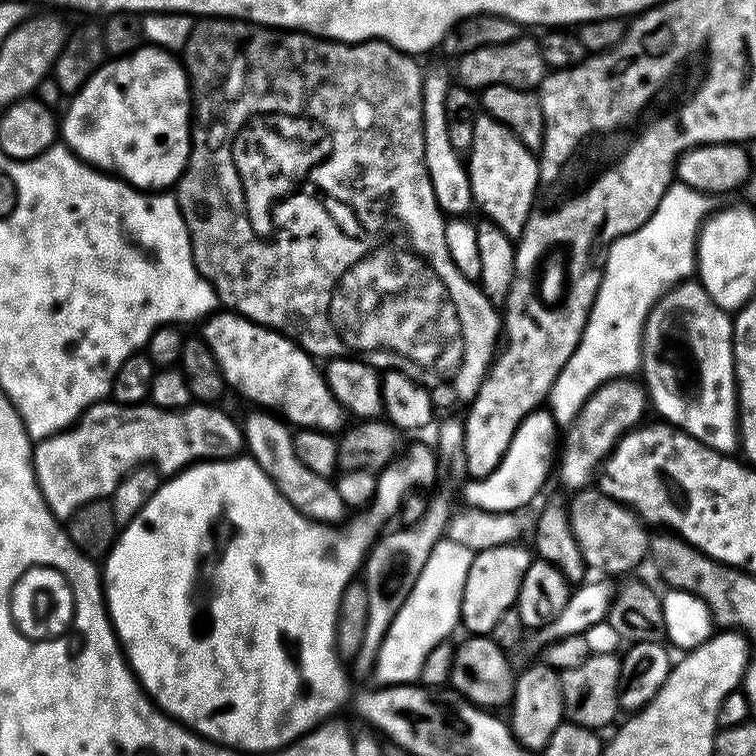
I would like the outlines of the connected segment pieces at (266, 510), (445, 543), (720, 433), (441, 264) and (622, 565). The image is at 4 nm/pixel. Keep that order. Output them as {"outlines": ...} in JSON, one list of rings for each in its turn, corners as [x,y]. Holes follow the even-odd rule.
{"outlines":[[[[424,444],[414,445],[412,452],[406,453],[405,456],[397,455],[391,463],[379,469],[376,491],[370,497],[372,505],[357,516],[349,515],[342,526],[320,523],[311,520],[309,516],[303,516],[251,458],[197,462],[165,479],[156,493],[148,499],[144,509],[131,522],[123,525],[103,561],[104,568],[102,564],[102,591],[106,611],[112,621],[116,639],[120,641],[127,663],[136,673],[141,688],[169,717],[221,746],[233,750],[241,748],[244,752],[272,752],[275,748],[283,749],[299,740],[305,732],[312,731],[321,722],[335,717],[332,715],[348,700],[349,673],[346,668],[344,673],[344,668],[336,657],[336,619],[340,616],[340,599],[343,598],[352,575],[361,571],[369,548],[385,527],[383,524],[399,513],[400,504],[410,492],[427,489],[427,484],[435,482],[436,472],[438,476],[436,464],[438,465],[437,453],[432,450],[428,452]]],[[[442,538],[434,546],[430,558],[426,558],[426,566],[422,566],[422,574],[414,582],[404,605],[398,610],[382,646],[378,650],[378,658],[374,676],[384,686],[393,684],[411,684],[419,681],[422,662],[426,662],[426,654],[439,644],[445,643],[448,635],[461,623],[460,607],[462,594],[466,586],[466,574],[470,574],[470,562],[474,553],[458,542]]],[[[694,280],[672,288],[649,313],[642,333],[643,383],[663,419],[724,455],[739,449],[738,381],[733,358],[733,319]]],[[[415,190],[407,193],[403,197],[405,204],[408,204],[408,230],[410,232],[411,247],[416,253],[419,248],[430,250],[430,254],[425,261],[430,264],[436,260],[431,266],[435,275],[440,279],[445,280],[448,294],[453,303],[451,303],[454,312],[456,313],[458,328],[462,330],[462,338],[464,340],[464,352],[462,354],[462,364],[458,370],[458,380],[460,384],[450,384],[443,388],[440,398],[444,402],[450,404],[457,399],[463,404],[470,403],[475,398],[481,384],[483,383],[490,365],[492,365],[500,337],[502,334],[502,316],[495,303],[485,295],[484,291],[475,282],[468,280],[450,258],[449,247],[446,246],[445,226],[447,219],[439,209],[432,190]],[[498,342],[498,345],[496,346]]],[[[599,490],[590,491],[577,495],[581,496],[576,500],[576,509],[573,507],[570,512],[574,538],[580,544],[585,565],[600,572],[628,572],[638,567],[649,555],[649,529],[627,504],[620,504]]]]}

